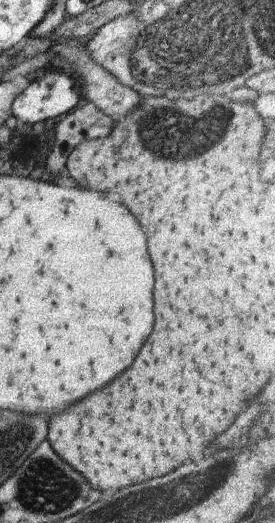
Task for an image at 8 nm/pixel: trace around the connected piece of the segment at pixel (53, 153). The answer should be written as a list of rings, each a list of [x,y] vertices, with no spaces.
[[[79,101],[55,127],[55,139],[46,159],[51,173],[67,175],[65,165],[71,150],[85,140],[103,138],[113,127],[113,120],[89,101]]]

